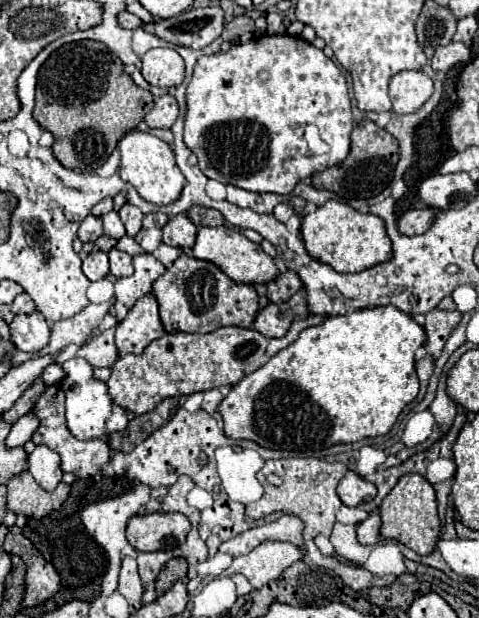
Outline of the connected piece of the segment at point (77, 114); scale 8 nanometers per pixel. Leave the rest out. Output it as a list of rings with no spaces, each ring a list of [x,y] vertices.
[[[89,39],[61,43],[61,47],[55,47],[47,61],[39,67],[35,91],[35,121],[55,137],[53,153],[57,161],[67,169],[79,171],[93,171],[97,165],[101,165],[101,161],[115,149],[117,141],[129,129],[135,129],[135,125],[153,107],[153,95],[133,83],[133,79],[125,73],[123,63],[117,57],[111,57],[103,43]]]

